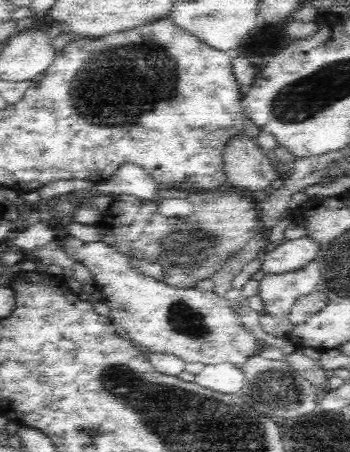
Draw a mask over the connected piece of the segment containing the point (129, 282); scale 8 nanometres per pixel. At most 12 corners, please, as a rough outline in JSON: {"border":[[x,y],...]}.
{"border":[[57,239],[91,272],[118,334],[186,363],[260,342],[226,296],[169,286],[105,240]]}

